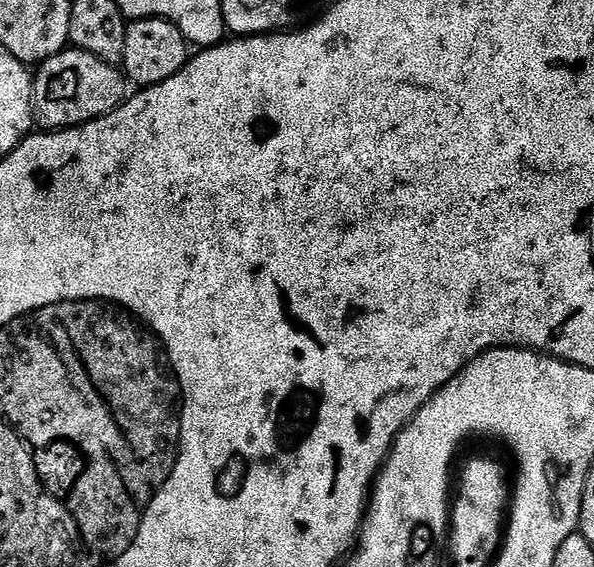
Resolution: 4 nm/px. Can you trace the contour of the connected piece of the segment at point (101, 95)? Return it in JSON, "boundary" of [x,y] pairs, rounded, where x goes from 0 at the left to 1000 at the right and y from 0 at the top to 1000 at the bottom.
{"boundary":[[[114,86],[79,106],[56,139],[56,203],[67,226],[96,231],[182,203],[215,173],[215,141],[199,116],[131,86]]]}

